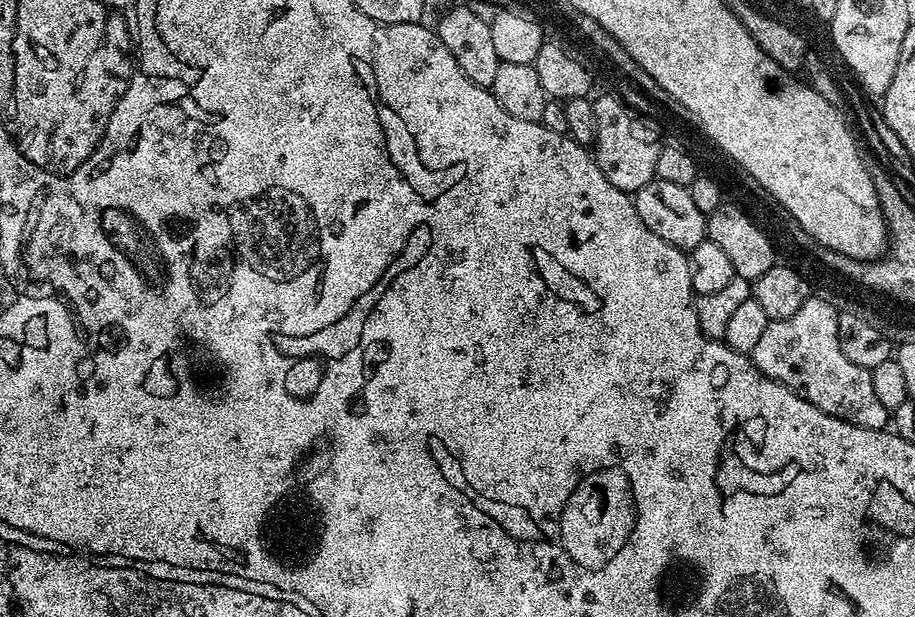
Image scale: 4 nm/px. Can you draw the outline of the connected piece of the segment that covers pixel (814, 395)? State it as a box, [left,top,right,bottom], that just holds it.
[750,294,890,429]

